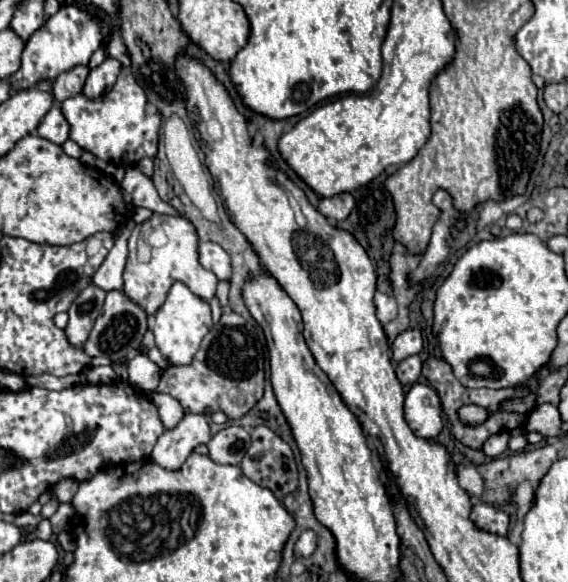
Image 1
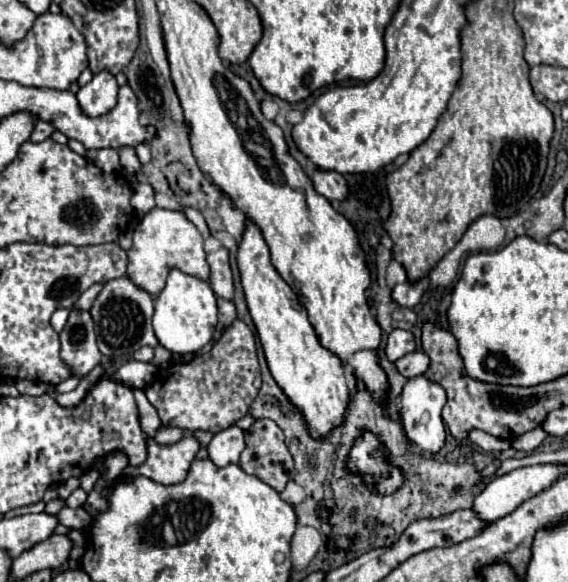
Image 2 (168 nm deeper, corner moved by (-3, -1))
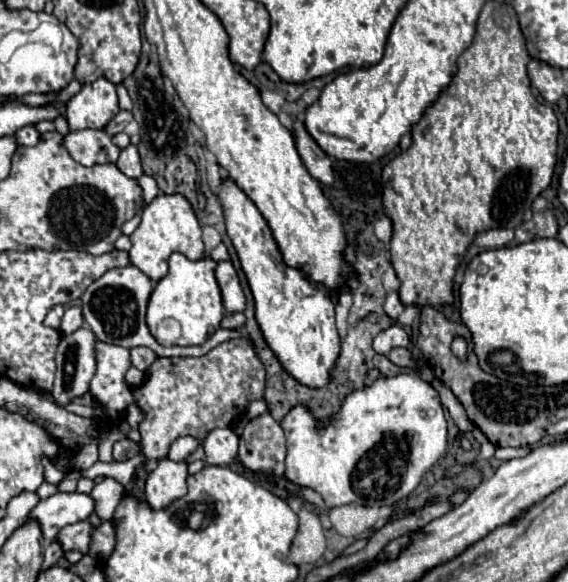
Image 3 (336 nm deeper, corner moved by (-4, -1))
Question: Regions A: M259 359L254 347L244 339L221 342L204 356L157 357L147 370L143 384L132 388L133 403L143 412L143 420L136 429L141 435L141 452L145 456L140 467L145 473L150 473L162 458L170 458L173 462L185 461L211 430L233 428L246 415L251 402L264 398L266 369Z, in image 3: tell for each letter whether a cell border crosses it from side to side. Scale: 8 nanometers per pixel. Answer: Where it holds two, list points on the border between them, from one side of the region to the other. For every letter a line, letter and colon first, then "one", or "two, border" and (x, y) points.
A: two, border (201, 443), (191, 435), (182, 435), (169, 446), (167, 456)

